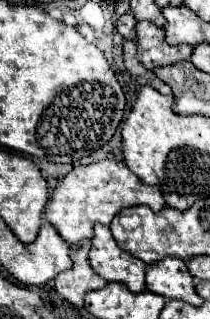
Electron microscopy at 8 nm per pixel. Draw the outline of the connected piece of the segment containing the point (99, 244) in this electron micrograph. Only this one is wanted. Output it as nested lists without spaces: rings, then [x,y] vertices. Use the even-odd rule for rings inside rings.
[[[95,225],[95,237],[91,243],[93,247],[89,253],[89,261],[97,275],[111,283],[123,283],[133,293],[145,291],[147,265],[143,265],[143,261],[131,257],[129,253],[123,253],[117,247],[107,225]]]

